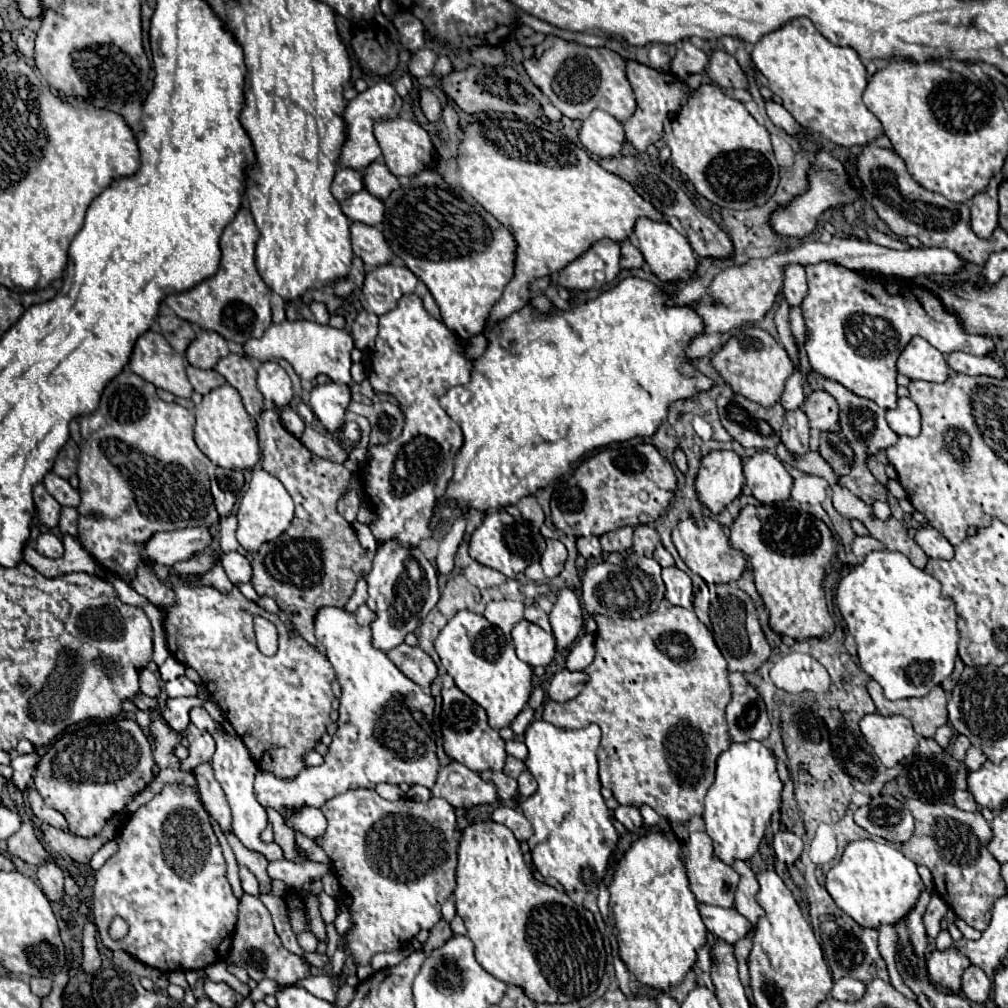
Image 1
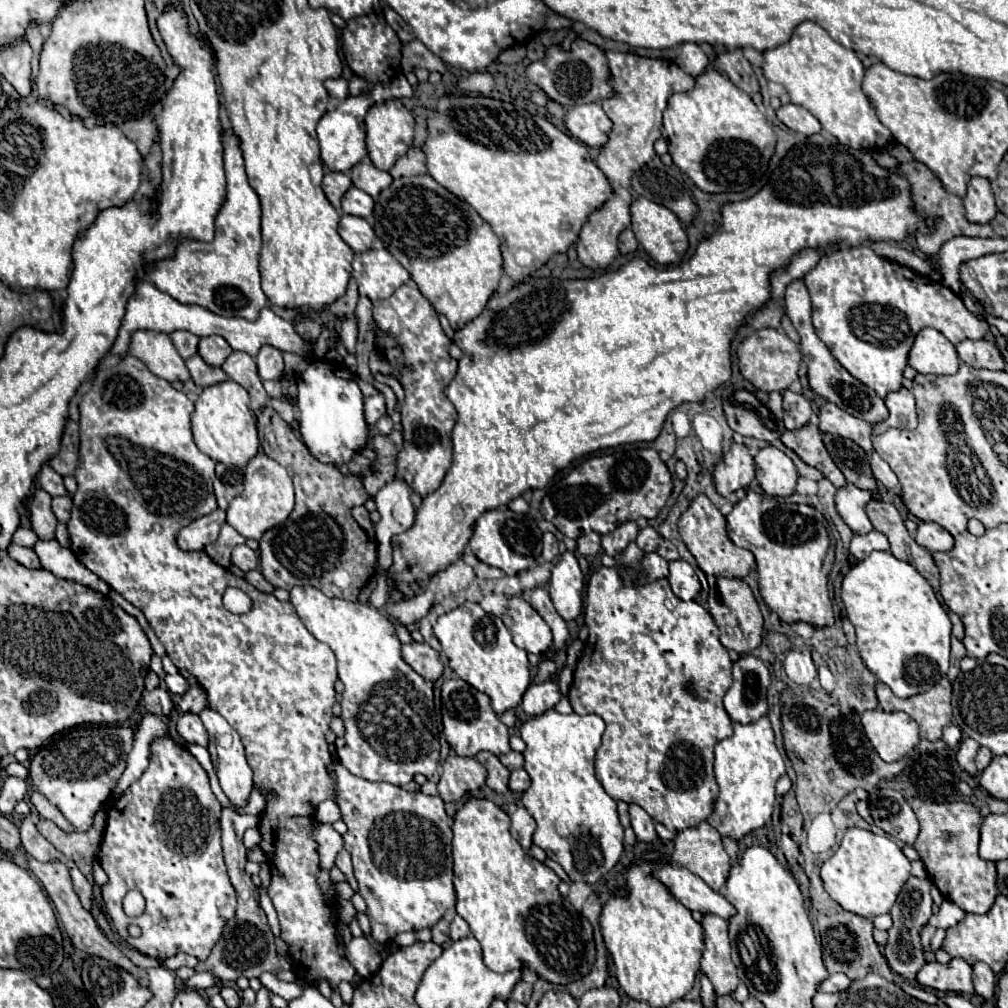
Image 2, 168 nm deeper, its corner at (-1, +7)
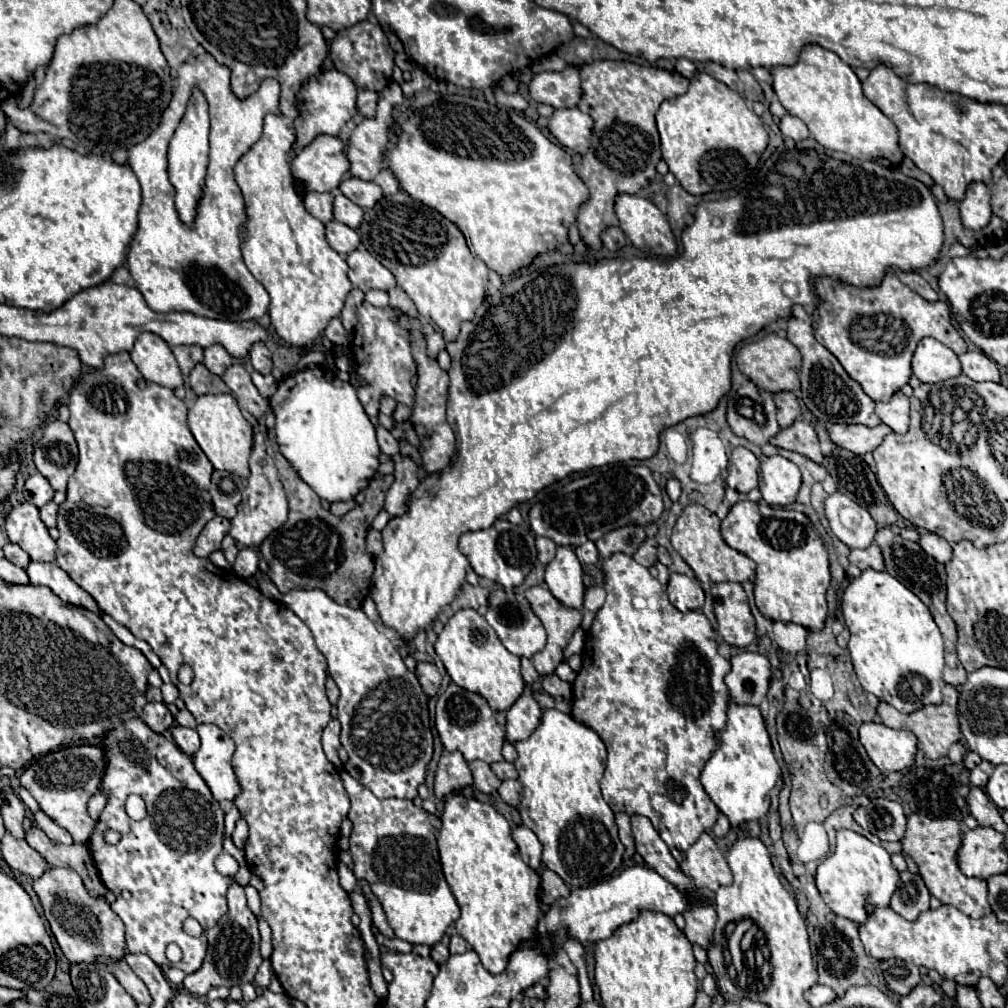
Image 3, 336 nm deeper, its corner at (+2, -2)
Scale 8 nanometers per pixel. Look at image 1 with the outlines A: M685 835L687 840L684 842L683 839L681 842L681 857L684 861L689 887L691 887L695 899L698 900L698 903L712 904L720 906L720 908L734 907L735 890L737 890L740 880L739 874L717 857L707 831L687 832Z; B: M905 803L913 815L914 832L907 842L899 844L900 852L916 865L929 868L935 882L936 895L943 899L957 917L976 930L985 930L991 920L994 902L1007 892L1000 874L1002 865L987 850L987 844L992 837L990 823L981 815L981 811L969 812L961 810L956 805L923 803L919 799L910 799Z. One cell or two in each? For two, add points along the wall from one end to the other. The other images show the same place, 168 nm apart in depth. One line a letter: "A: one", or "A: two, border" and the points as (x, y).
A: one
B: one

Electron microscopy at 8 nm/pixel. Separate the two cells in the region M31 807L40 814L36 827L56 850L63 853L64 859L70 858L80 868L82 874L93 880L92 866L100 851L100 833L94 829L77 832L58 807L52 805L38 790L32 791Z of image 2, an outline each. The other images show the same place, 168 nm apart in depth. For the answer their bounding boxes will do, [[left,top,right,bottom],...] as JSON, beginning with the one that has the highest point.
[[30,790,75,833],[36,817,103,880]]

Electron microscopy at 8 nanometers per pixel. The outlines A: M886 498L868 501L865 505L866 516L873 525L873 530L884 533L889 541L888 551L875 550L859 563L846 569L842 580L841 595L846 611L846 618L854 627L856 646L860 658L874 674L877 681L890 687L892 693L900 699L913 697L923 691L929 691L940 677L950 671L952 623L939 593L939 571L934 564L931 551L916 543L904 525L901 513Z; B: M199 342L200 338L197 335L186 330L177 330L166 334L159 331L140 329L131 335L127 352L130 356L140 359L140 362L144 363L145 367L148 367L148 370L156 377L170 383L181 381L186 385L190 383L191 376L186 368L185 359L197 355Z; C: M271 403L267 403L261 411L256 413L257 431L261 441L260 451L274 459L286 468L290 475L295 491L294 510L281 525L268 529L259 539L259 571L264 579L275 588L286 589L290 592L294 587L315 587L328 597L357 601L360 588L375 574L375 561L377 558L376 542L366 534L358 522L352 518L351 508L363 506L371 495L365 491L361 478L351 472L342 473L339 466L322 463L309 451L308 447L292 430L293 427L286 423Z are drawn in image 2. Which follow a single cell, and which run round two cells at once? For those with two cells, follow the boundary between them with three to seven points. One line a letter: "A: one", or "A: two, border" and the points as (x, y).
A: two, border (888, 550), (897, 558), (909, 562), (931, 584), (935, 595), (942, 602)
B: two, border (169, 334), (168, 336), (173, 346), (184, 360)
C: one

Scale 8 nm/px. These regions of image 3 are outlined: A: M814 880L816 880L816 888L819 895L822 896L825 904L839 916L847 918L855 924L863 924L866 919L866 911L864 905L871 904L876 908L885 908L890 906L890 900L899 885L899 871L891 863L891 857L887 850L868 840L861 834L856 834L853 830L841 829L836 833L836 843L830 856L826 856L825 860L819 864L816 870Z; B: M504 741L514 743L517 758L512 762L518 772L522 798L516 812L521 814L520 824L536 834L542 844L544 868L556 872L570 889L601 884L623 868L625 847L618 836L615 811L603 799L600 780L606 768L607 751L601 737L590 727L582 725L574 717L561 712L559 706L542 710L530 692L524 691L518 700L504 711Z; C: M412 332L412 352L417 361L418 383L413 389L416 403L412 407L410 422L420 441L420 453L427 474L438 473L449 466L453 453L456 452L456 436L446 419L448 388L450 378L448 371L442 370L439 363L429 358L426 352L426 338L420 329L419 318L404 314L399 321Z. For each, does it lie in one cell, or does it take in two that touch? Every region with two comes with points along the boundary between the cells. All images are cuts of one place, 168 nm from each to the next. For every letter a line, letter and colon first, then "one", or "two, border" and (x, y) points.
A: one
B: two, border (543, 710), (538, 724), (529, 735), (524, 739), (513, 742)
C: one

